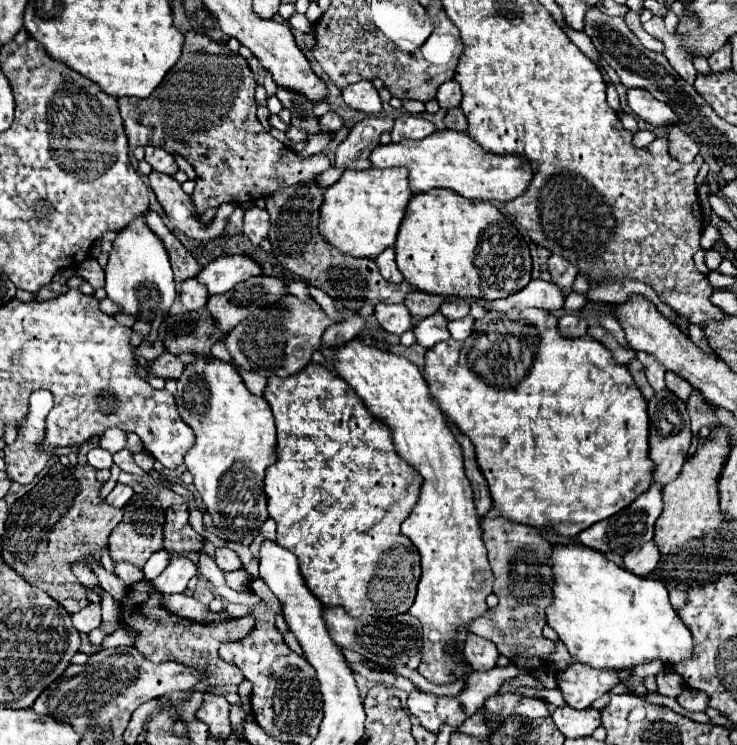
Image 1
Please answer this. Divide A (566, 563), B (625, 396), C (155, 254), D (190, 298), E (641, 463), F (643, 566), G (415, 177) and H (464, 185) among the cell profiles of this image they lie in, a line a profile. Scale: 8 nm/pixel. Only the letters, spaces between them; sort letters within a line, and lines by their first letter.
A
B E
C
D
F
G H

